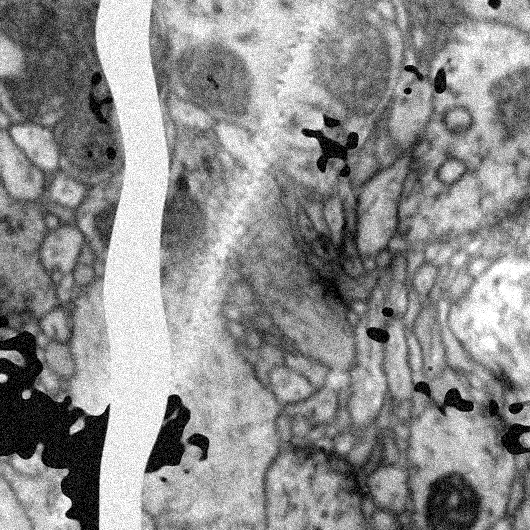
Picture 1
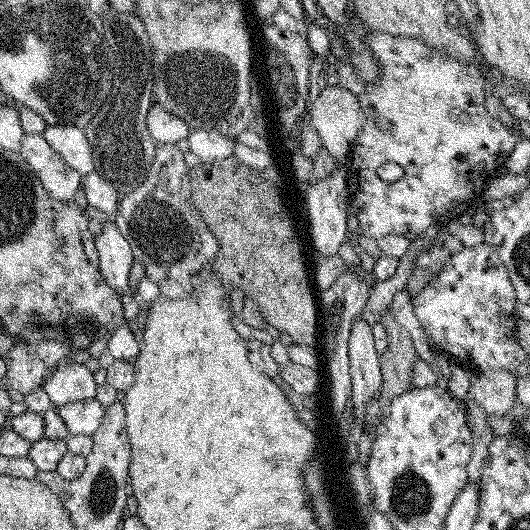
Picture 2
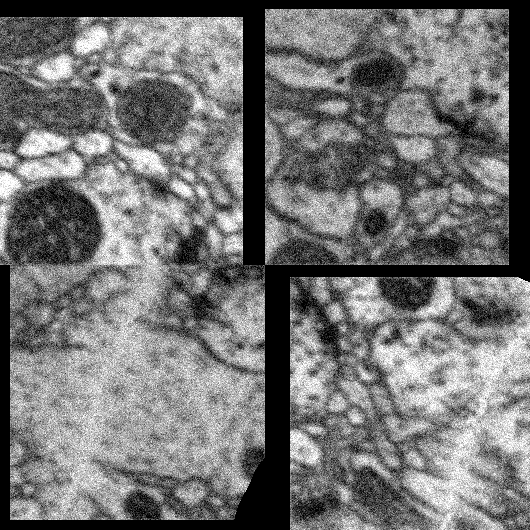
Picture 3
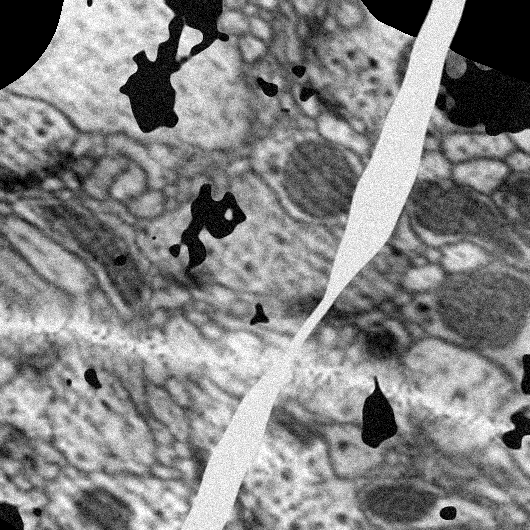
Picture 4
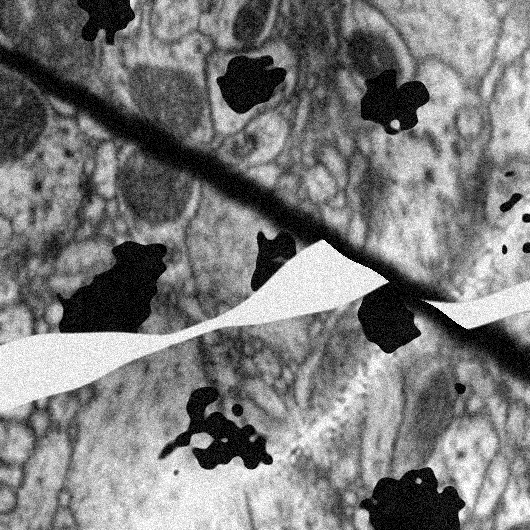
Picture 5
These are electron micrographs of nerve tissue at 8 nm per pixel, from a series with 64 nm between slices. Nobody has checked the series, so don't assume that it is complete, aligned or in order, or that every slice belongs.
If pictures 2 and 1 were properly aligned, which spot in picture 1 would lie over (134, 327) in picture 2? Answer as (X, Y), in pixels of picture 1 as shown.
(65, 312)

